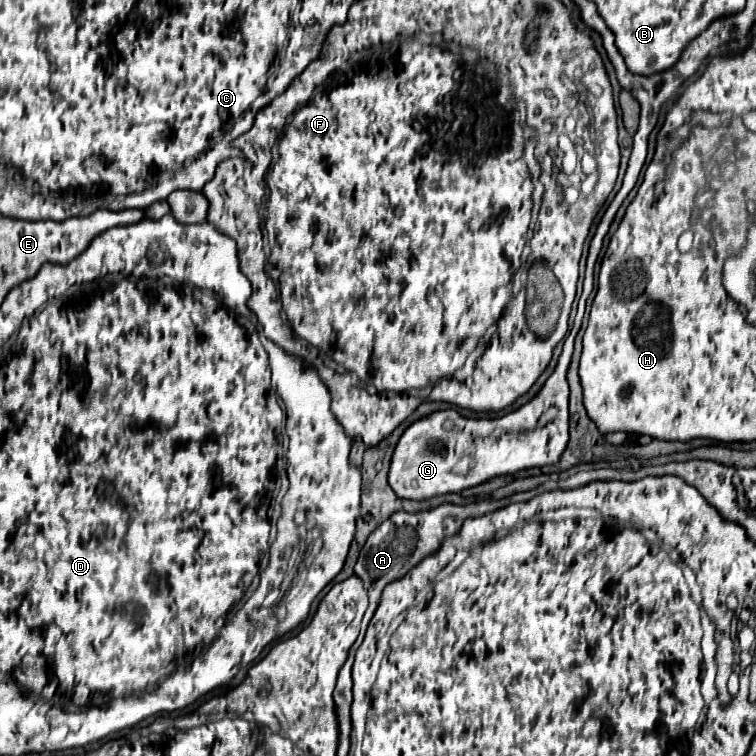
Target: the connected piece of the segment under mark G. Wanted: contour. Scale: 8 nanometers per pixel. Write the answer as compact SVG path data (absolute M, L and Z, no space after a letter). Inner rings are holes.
M576 331L568 335L558 365L550 375L552 385L558 383L558 395L544 395L544 391L540 391L532 401L498 419L464 419L454 409L448 409L434 411L414 421L402 433L390 461L388 483L396 497L408 501L426 501L446 493L460 493L462 489L480 485L498 475L510 475L522 469L558 463L570 439L566 371L572 357L574 335ZM466 455L474 459L474 467L468 475L458 475L454 465Z

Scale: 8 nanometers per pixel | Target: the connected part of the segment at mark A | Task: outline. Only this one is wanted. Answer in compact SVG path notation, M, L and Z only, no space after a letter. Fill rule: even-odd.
M546 483L546 485L540 485L532 491L524 491L524 493L514 493L506 499L500 499L500 501L478 501L478 503L472 503L472 505L466 505L466 507L460 507L460 505L452 505L452 503L444 503L436 509L430 509L430 511L422 511L422 513L406 513L406 511L396 511L392 513L366 541L366 545L362 547L360 551L360 557L358 557L358 563L356 563L356 575L364 581L364 589L368 591L368 597L370 597L370 607L366 611L366 617L370 619L374 615L374 611L378 609L378 603L380 603L380 595L384 591L384 587L392 581L398 581L404 577L406 571L410 571L412 567L416 567L422 559L434 555L446 537L454 537L460 533L460 527L466 519L470 517L482 517L482 515L488 515L492 511L498 511L510 503L518 503L518 501L530 501L532 497L540 495L540 493L546 493L546 491L552 491L554 489L554 483Z

